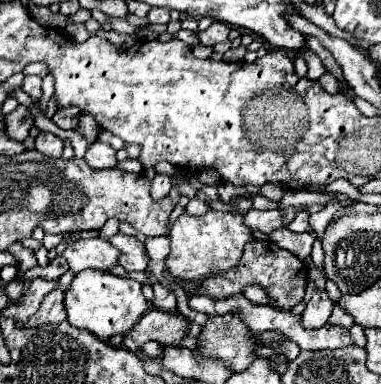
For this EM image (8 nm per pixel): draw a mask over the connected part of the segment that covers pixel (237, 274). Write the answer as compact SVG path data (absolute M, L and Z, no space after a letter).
M251 239L245 245L239 269L233 269L227 273L227 277L207 277L197 287L197 295L207 295L211 299L227 299L231 295L239 295L245 291L247 285L261 285L269 295L269 305L279 311L289 311L297 303L303 301L305 289L307 289L307 265L305 261L297 259L293 253L287 253L285 249L277 247L269 239Z

